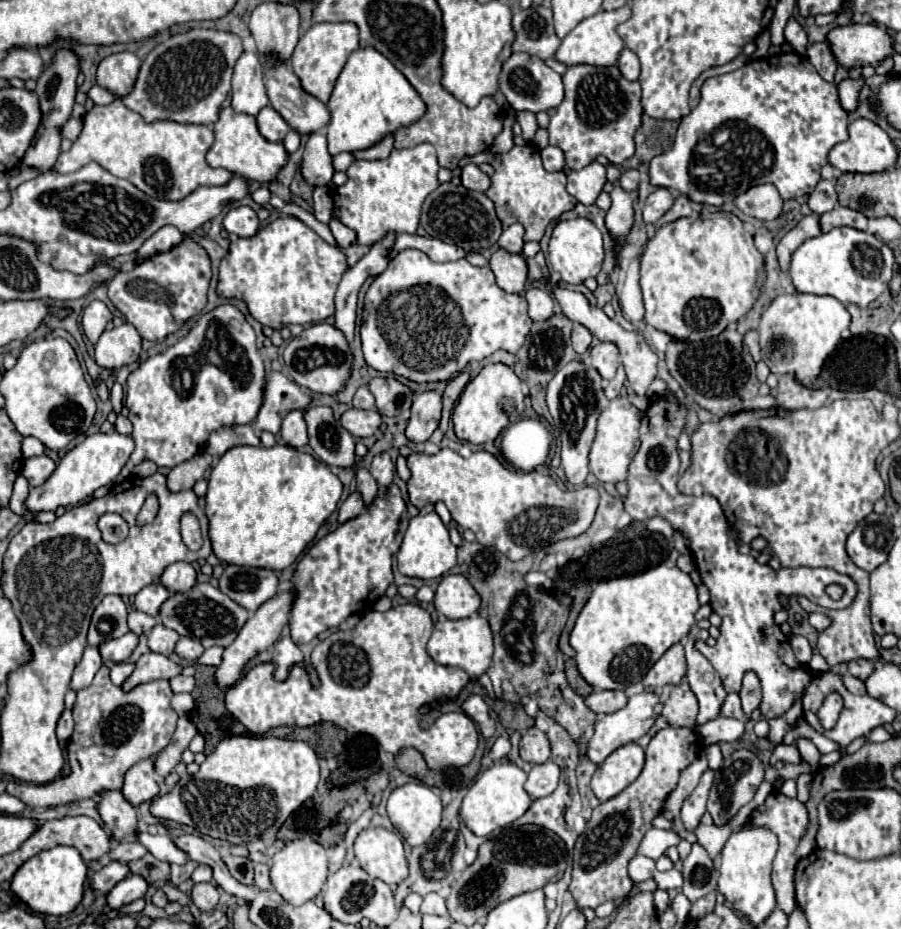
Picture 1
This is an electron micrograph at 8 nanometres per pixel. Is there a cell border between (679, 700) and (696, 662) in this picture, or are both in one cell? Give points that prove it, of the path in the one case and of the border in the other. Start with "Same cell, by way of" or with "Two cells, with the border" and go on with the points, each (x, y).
Two cells, with the border (685, 678), (686, 681), (689, 683), (689, 686), (691, 687), (693, 694), (695, 694), (696, 701), (698, 703), (696, 726)

